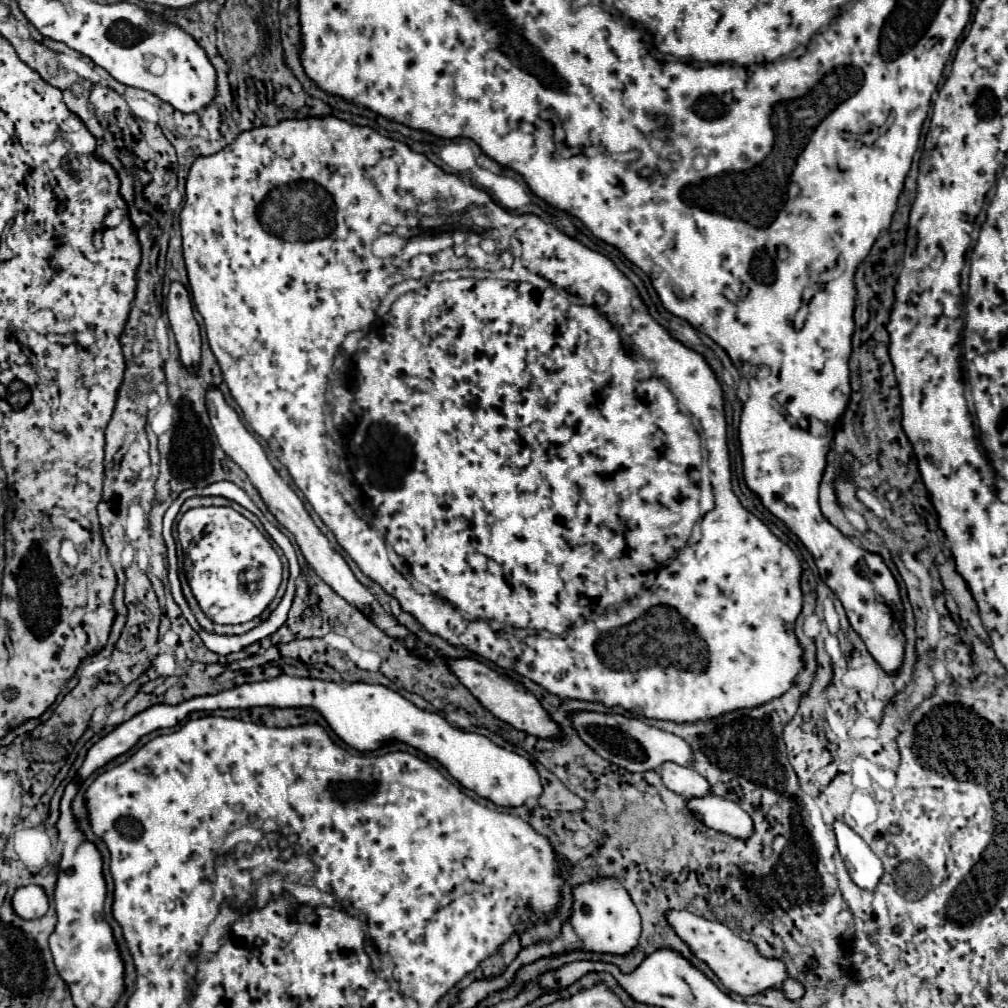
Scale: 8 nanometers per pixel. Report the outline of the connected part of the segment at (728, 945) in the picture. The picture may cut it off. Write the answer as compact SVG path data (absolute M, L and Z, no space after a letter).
M671 909L665 913L665 917L667 917L669 927L675 931L675 935L691 949L691 953L699 961L705 961L711 967L711 971L725 985L725 989L739 995L755 995L755 993L765 991L767 987L779 985L783 993L787 995L787 999L799 999L803 995L803 987L799 987L799 983L795 983L787 975L787 969L781 961L761 957L755 951L755 947L751 947L751 943L739 939L727 925L719 921L703 919L687 909Z

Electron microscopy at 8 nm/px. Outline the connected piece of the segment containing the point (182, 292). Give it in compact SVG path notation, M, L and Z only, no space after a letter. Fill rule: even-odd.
M179 281L171 283L167 295L167 315L169 315L171 329L175 333L181 361L189 371L193 371L201 357L201 337L199 337L199 325L193 317L189 291Z

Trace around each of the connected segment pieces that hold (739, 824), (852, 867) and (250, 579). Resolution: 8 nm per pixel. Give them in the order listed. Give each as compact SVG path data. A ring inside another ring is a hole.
M707 793L687 799L687 809L707 827L745 839L753 831L751 817L733 801Z
M843 821L833 823L837 843L841 857L847 865L847 871L851 879L861 887L861 889L875 889L875 883L879 883L883 875L883 865L881 859L871 851L871 847Z
M199 507L187 511L179 525L185 551L185 573L201 611L213 623L245 623L273 601L281 583L281 559L265 535L231 507Z

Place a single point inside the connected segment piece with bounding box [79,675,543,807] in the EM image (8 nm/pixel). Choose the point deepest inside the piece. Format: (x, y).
(363, 715)

